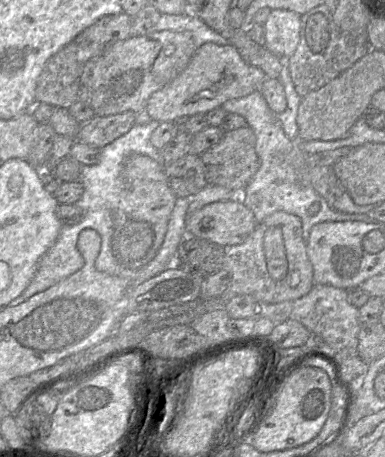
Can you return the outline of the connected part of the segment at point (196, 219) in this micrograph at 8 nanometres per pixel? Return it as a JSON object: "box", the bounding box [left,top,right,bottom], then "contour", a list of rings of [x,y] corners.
{"box":[186,198,256,247],"contour":[[[238,198],[213,202],[192,214],[186,214],[187,236],[205,239],[222,247],[244,242],[256,226],[253,212]]]}

